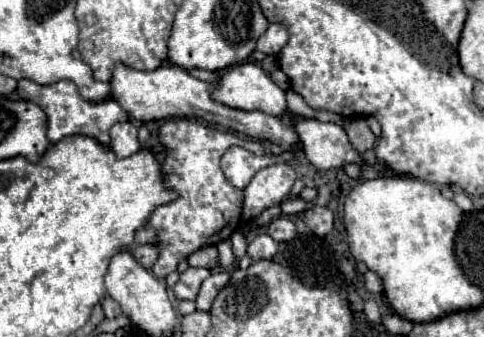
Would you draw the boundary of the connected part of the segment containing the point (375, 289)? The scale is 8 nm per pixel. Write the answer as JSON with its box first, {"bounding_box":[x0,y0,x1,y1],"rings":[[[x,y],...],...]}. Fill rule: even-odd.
{"bounding_box":[365,271,383,293],"rings":[[[367,271],[367,273],[365,273],[365,287],[367,287],[371,293],[381,293],[381,291],[383,291],[379,275],[373,273],[373,271]]]}

